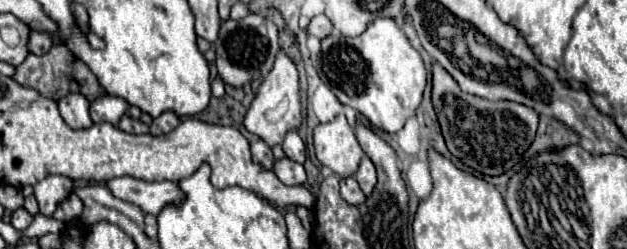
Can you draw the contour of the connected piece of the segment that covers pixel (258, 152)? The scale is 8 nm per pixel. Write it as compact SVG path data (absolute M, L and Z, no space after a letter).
M255 140L251 144L251 152L253 152L253 160L257 160L261 166L265 168L273 168L273 154L271 154L271 148L263 142L263 140Z

